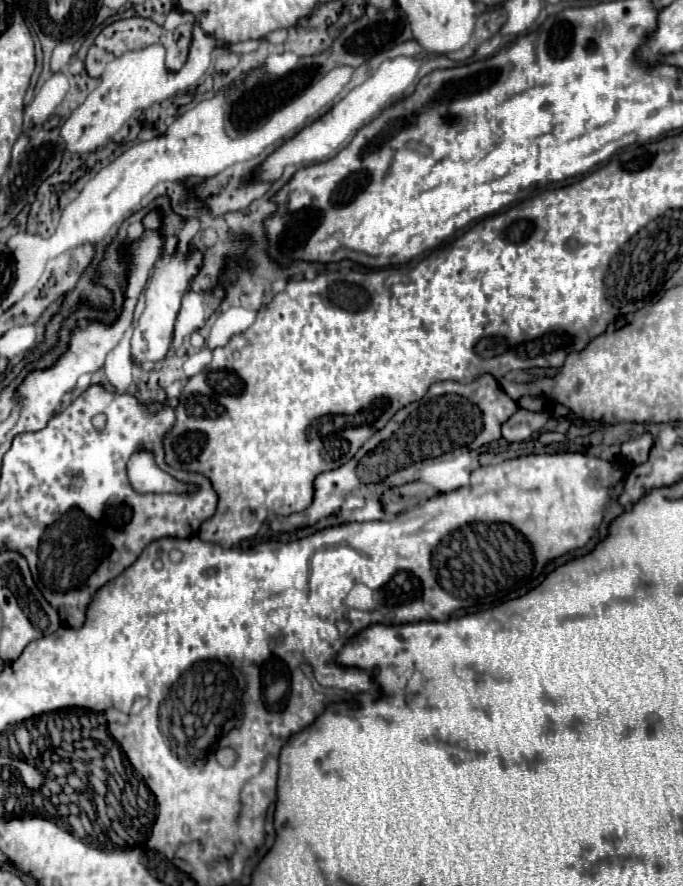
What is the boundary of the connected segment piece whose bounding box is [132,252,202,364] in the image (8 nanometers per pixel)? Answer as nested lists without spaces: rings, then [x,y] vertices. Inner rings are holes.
[[[188,252],[188,254],[172,254],[168,258],[162,258],[154,266],[154,278],[146,294],[146,310],[134,328],[132,334],[132,360],[136,364],[144,362],[158,362],[166,356],[170,344],[172,344],[172,330],[174,330],[174,320],[178,316],[180,300],[190,284],[190,280],[198,274],[202,266],[202,254],[200,252]]]

